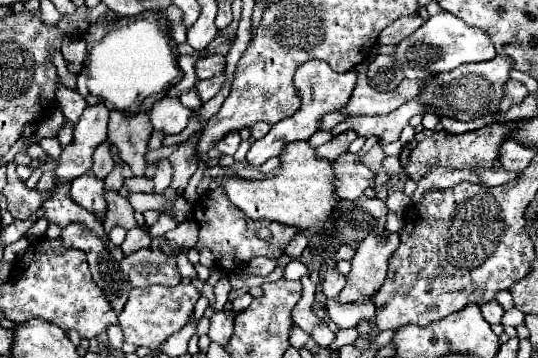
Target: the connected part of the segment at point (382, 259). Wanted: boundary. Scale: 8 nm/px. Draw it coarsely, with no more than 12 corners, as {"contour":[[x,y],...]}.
{"contour":[[398,233],[366,237],[336,301],[374,295],[386,279]]}

